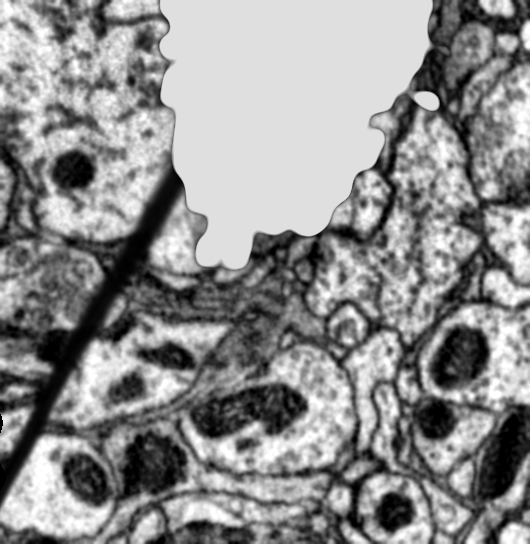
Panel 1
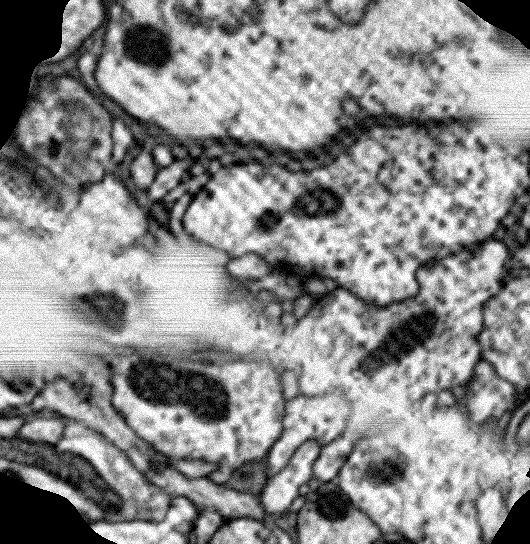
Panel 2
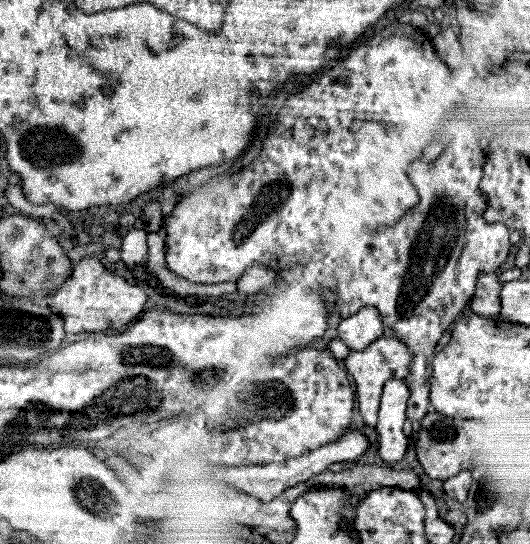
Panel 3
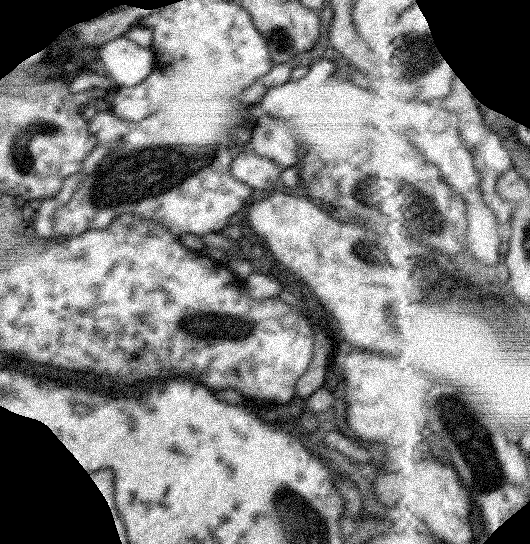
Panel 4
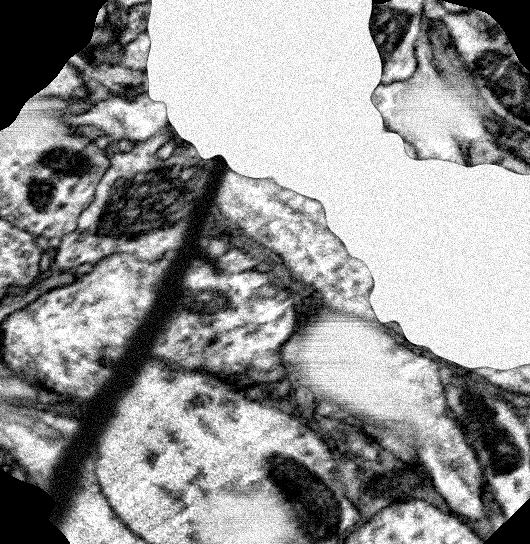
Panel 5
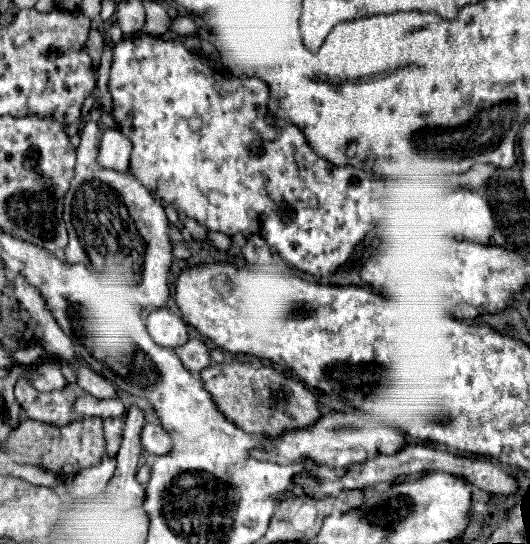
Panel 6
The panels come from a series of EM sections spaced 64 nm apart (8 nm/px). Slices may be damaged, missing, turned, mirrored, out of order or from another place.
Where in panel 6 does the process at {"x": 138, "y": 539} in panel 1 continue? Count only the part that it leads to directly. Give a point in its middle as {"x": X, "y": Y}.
{"x": 351, "y": 499}

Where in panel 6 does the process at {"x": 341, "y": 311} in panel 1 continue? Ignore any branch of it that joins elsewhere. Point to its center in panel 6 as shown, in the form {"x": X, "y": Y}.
{"x": 164, "y": 328}

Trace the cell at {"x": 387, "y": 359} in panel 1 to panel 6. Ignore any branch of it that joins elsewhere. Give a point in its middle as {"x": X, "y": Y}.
{"x": 194, "y": 355}

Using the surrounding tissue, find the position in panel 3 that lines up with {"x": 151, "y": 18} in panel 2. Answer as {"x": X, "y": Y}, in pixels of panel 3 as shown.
{"x": 40, "y": 120}

